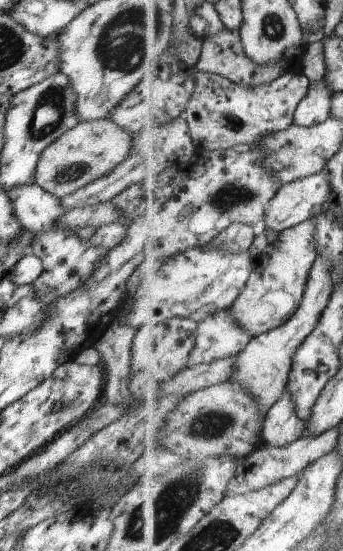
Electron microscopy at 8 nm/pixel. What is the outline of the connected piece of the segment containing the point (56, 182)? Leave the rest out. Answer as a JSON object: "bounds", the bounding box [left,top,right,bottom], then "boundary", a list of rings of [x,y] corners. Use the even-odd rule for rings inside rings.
{"bounds":[32,118,132,199],"boundary":[[[107,118],[78,122],[39,153],[32,182],[60,199],[107,174],[128,155],[131,145],[132,136]]]}

